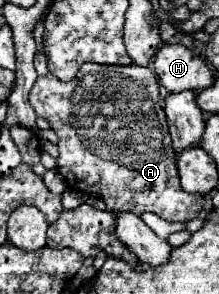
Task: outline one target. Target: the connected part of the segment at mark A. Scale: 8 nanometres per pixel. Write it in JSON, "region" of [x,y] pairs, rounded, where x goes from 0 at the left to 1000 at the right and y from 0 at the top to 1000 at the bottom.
{"region":[[[393,211],[365,238],[356,238],[356,259],[329,265],[320,279],[283,279],[265,265],[247,265],[247,252],[210,252],[210,259],[174,259],[164,286],[146,293],[137,306],[137,361],[155,367],[155,381],[174,395],[192,395],[201,408],[228,415],[228,435],[256,442],[256,456],[274,463],[274,483],[265,483],[265,503],[274,517],[301,517],[320,503],[320,531],[265,531],[256,537],[256,578],[292,599],[292,612],[311,619],[320,646],[356,646],[356,653],[384,653],[384,660],[411,660],[411,667],[457,667],[475,687],[484,687],[484,714],[511,721],[511,714],[594,714],[612,721],[621,735],[639,735],[648,721],[703,721],[721,728],[731,741],[767,748],[767,755],[849,755],[849,748],[877,748],[895,741],[895,728],[913,721],[922,707],[922,660],[849,660],[849,646],[831,646],[822,633],[822,599],[813,599],[813,578],[804,578],[804,551],[795,551],[795,503],[785,503],[785,469],[767,456],[767,422],[758,422],[758,395],[749,395],[749,374],[731,361],[731,306],[721,306],[721,279],[712,279],[712,259],[685,231],[648,231],[648,224],[484,224],[484,218],[429,218],[429,211]]]}

